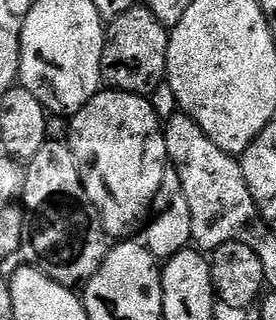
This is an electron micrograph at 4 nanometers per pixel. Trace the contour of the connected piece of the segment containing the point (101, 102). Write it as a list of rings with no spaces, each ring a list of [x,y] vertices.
[[[112,89],[98,91],[96,97],[80,107],[69,121],[67,142],[79,165],[87,197],[95,205],[101,224],[105,226],[106,236],[132,236],[129,234],[136,229],[137,222],[139,227],[142,220],[150,214],[153,199],[159,193],[159,185],[163,185],[163,173],[170,166],[163,121],[155,113],[152,102],[145,95],[132,95],[130,91]]]

